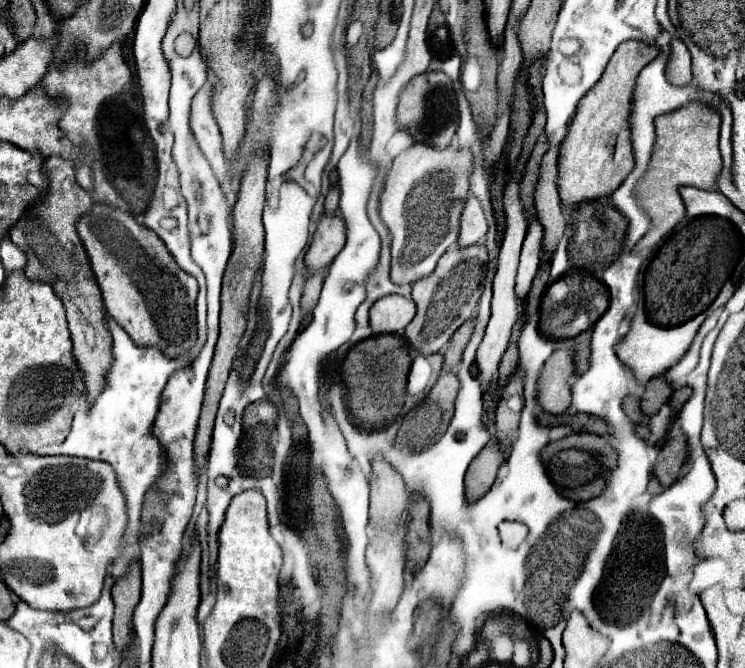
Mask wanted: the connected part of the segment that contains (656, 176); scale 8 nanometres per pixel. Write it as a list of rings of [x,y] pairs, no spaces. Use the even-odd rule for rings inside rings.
[[[689,102],[685,108],[659,116],[655,120],[655,128],[657,128],[657,142],[655,142],[651,166],[637,188],[639,204],[651,216],[653,228],[645,234],[645,238],[637,242],[637,250],[659,244],[659,240],[669,230],[673,230],[677,222],[685,218],[685,204],[681,200],[679,186],[697,186],[697,188],[715,190],[723,166],[719,154],[721,116],[715,108],[703,102]]]

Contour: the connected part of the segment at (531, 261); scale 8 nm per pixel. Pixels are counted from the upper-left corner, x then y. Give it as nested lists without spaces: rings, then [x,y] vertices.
[[[535,216],[529,224],[529,230],[521,248],[521,262],[519,262],[519,274],[517,274],[517,286],[515,286],[515,294],[519,300],[525,300],[525,296],[529,294],[531,282],[541,264],[541,250],[543,250],[541,240],[543,240],[543,226]]]

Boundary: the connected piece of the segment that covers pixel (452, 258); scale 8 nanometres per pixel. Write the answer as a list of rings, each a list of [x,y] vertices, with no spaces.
[[[453,244],[439,260],[433,274],[417,280],[413,284],[413,300],[417,304],[417,314],[409,328],[405,328],[405,338],[413,348],[419,348],[423,354],[439,352],[453,336],[453,332],[461,326],[455,324],[463,306],[477,294],[481,294],[485,280],[485,264],[487,264],[487,246],[473,244],[469,248],[459,248]]]

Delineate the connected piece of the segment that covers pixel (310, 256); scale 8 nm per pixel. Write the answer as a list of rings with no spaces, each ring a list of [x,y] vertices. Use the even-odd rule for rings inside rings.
[[[323,214],[313,234],[309,252],[305,254],[309,272],[317,272],[329,266],[333,258],[343,250],[345,240],[345,220],[339,214]]]

